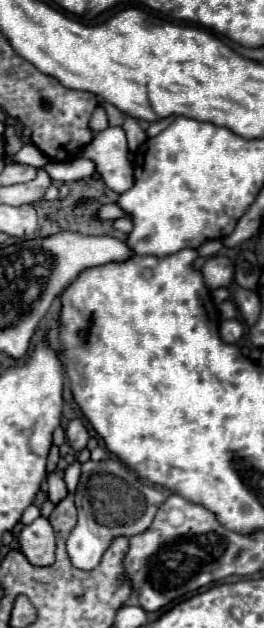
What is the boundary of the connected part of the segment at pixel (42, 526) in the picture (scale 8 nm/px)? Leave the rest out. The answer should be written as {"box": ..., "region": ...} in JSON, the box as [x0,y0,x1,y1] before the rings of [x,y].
{"box":[19,517,55,567],"region":[[[39,517],[27,525],[19,535],[19,543],[29,563],[37,567],[49,567],[55,563],[55,533],[47,519]]]}

